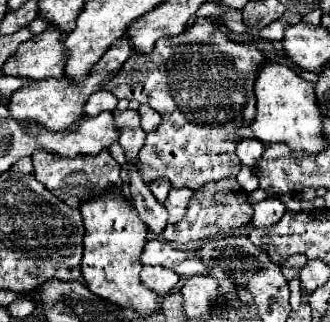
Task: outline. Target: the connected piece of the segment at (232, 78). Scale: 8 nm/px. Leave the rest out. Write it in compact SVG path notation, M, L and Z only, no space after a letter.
M199 20L199 22L195 22L195 24L189 26L179 38L165 38L165 40L159 40L159 42L155 44L155 48L153 48L151 54L131 54L131 56L127 58L127 62L123 64L123 68L113 76L113 82L107 82L103 88L109 90L111 94L115 94L117 98L127 98L127 100L137 100L137 102L141 102L141 104L149 104L151 108L155 108L155 110L163 116L163 122L159 124L159 128L157 128L153 134L147 134L145 144L143 144L143 148L141 148L139 154L137 154L135 166L139 168L143 182L149 184L149 182L153 182L153 180L157 180L157 178L163 176L163 178L167 178L167 180L171 182L173 188L191 188L191 190L195 190L197 186L203 186L205 182L213 182L213 180L237 176L239 170L241 170L241 162L239 162L239 158L237 158L237 154L235 154L235 148L237 148L237 144L243 140L243 136L239 136L239 134L235 132L235 128L237 128L237 126L243 126L243 124L249 126L249 124L253 122L253 118L255 118L255 104L257 104L257 100L255 100L253 88L255 88L255 80L257 80L257 70L259 70L259 66L261 66L263 62L265 62L263 54L261 54L253 44L237 44L237 42L231 42L229 36L225 34L225 30L217 28L217 26L215 26L213 22L209 22L209 20Z

